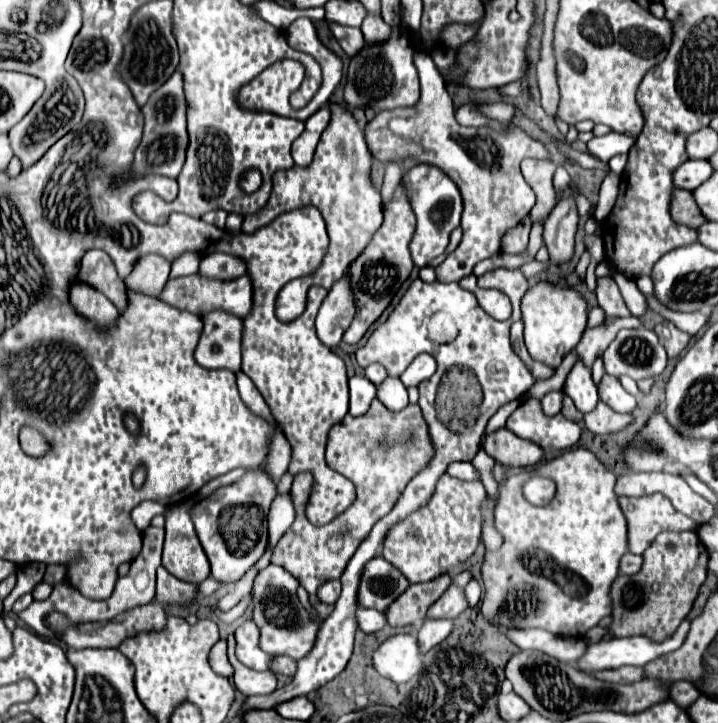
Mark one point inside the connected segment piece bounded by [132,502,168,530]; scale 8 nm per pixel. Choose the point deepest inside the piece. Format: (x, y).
(143, 513)

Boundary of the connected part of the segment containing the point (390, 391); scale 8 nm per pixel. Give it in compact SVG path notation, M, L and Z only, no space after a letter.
M386 378L378 388L378 400L390 410L404 410L408 406L408 392L398 378Z

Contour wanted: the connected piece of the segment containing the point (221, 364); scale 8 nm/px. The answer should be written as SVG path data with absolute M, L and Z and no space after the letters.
M210 312L202 318L204 330L196 346L194 358L204 368L240 370L244 324L240 318L226 312Z

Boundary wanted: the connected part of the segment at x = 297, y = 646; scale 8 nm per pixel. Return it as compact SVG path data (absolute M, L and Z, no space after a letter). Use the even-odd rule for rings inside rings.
M270 564L268 568L260 570L260 574L254 580L254 622L260 628L260 646L264 652L272 654L272 656L290 656L292 660L302 660L304 656L310 654L310 650L314 648L318 630L320 630L320 622L312 620L310 612L300 604L298 596L296 596L296 588L298 588L298 580L288 574L284 568Z

